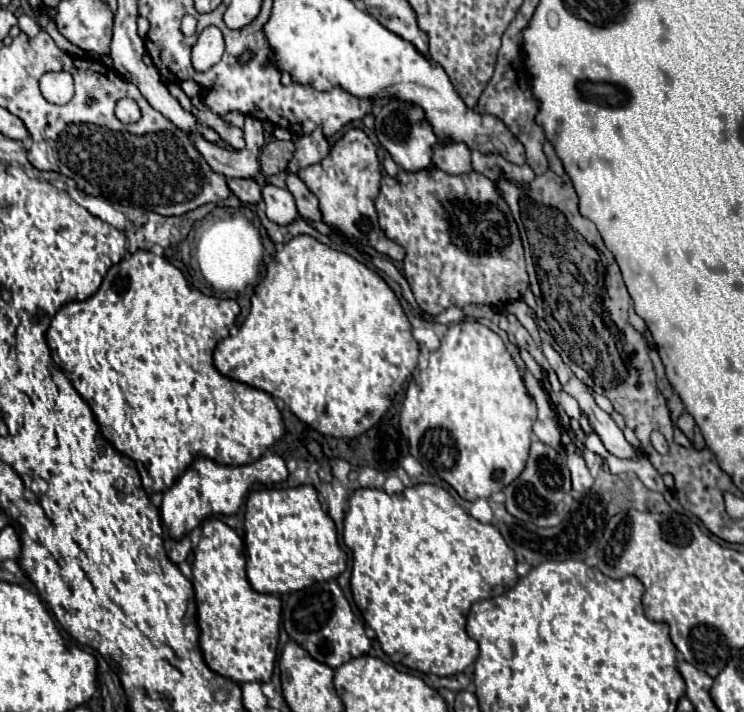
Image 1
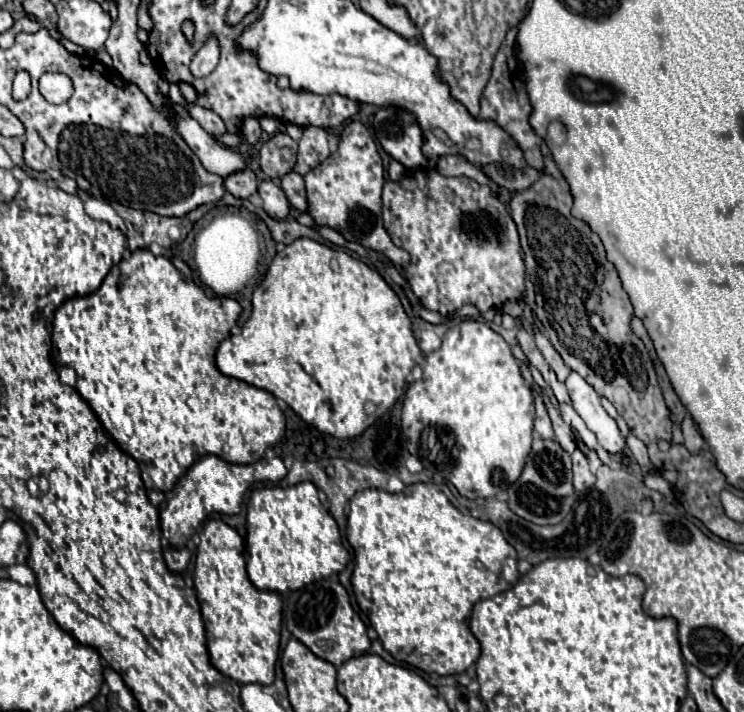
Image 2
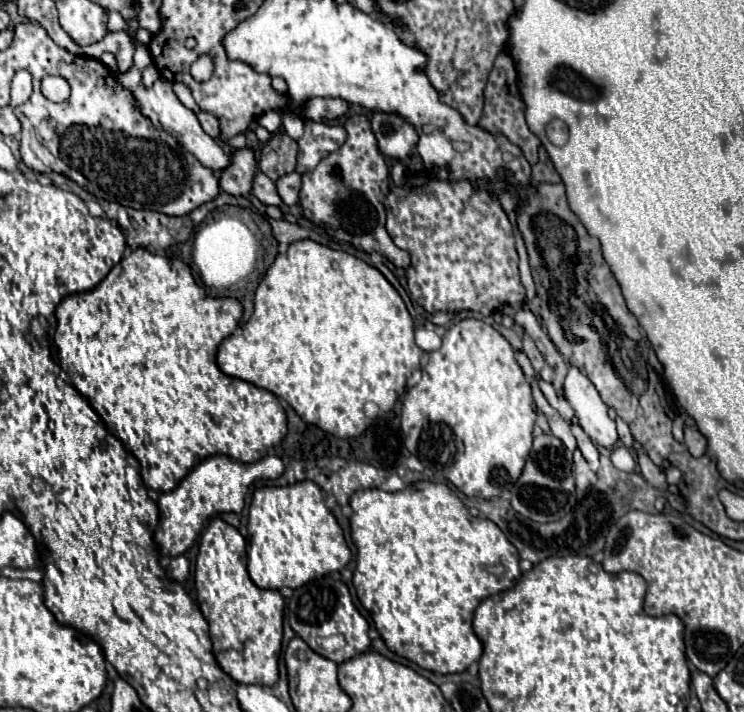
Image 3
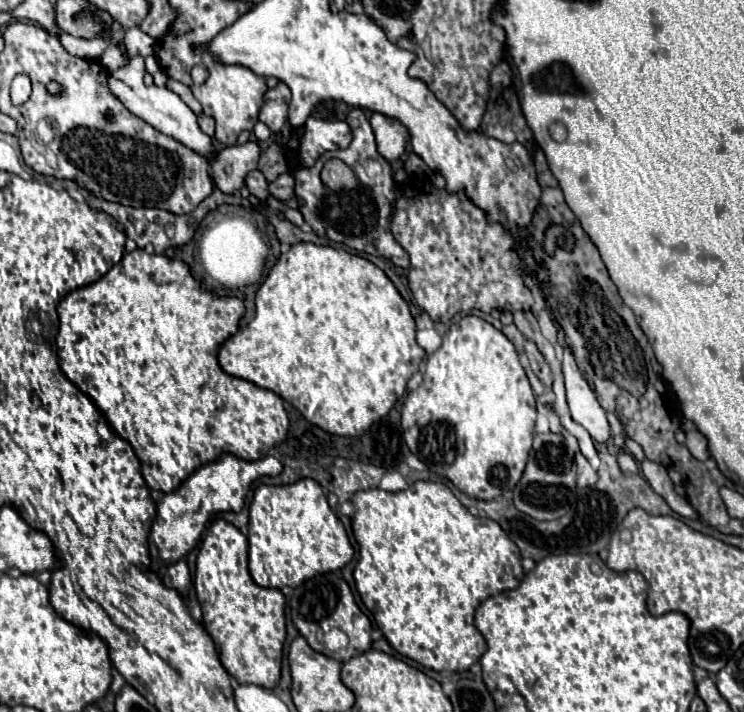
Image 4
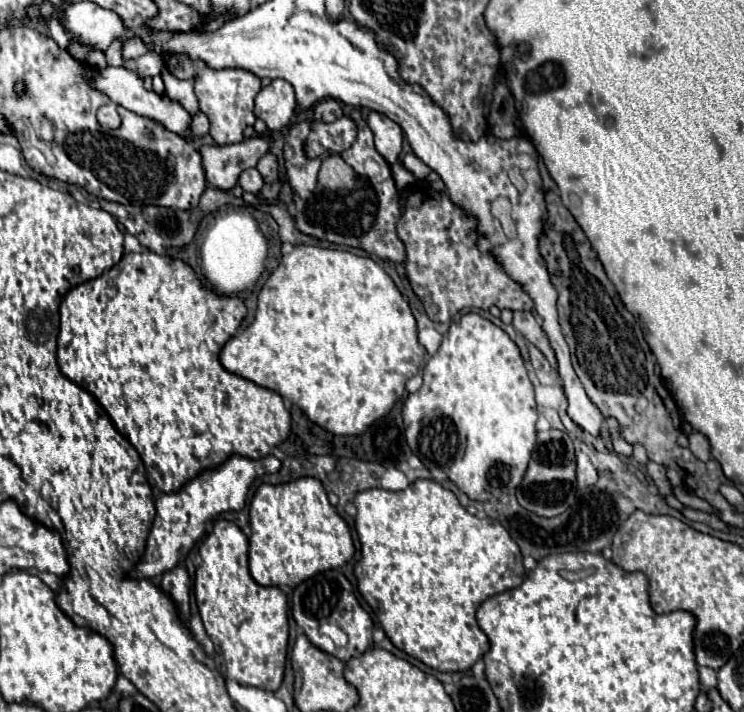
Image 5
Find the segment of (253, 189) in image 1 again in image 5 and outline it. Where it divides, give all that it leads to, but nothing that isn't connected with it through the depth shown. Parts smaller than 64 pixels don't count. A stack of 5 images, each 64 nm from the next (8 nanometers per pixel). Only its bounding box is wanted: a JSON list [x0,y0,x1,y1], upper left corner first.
[200,134,272,190]

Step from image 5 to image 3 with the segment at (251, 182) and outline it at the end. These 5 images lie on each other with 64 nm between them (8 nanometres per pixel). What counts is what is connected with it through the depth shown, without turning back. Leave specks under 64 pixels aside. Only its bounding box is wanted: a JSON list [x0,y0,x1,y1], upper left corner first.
[252,172,280,206]

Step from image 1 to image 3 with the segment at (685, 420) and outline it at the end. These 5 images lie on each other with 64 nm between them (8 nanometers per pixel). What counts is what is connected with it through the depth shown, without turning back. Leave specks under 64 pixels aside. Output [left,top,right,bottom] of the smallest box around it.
[684,426,706,458]

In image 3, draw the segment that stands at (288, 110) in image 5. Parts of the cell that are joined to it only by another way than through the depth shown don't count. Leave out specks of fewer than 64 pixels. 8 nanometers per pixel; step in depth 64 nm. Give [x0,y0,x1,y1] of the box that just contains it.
[258,110,282,132]

